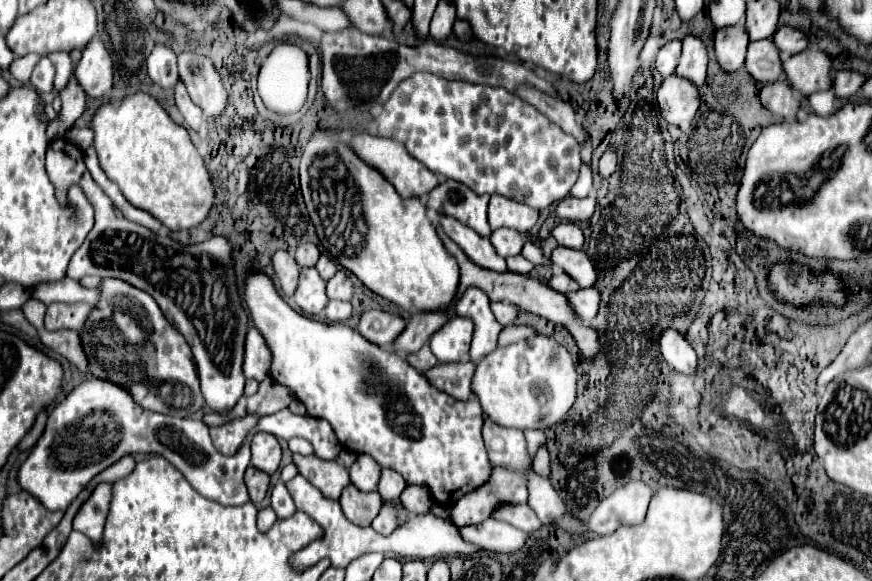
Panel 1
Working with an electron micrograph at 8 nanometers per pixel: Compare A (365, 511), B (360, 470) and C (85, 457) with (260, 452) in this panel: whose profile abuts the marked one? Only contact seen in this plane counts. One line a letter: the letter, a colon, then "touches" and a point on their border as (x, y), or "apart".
A: apart
B: apart
C: touches (249, 448)

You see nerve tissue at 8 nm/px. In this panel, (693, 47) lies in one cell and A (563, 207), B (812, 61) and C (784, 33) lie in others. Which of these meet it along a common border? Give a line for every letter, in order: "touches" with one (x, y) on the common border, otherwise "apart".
A: apart
B: apart
C: apart

